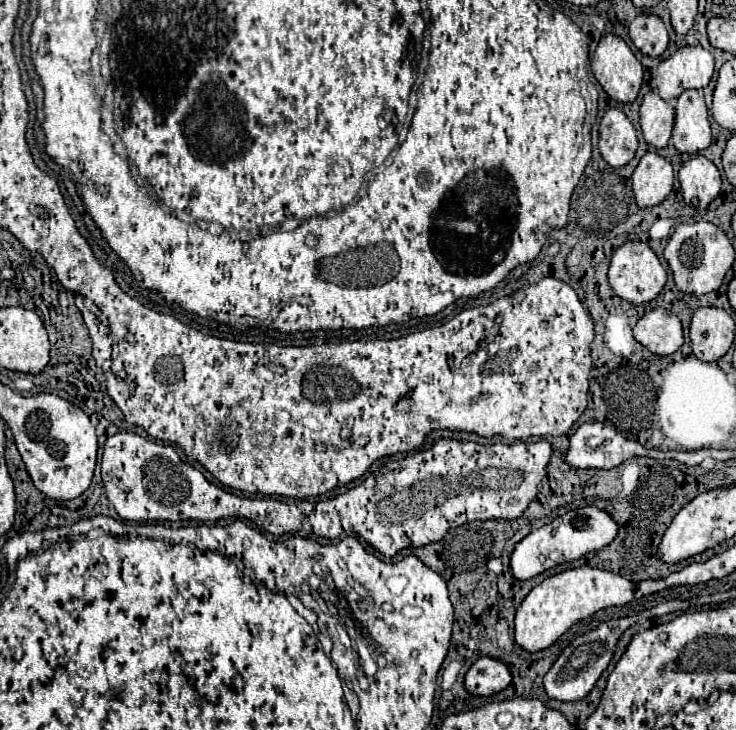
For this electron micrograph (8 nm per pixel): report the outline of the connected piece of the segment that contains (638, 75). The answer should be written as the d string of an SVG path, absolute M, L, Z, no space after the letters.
M614 34L602 36L590 68L612 100L628 104L638 98L644 72L638 58L622 38Z

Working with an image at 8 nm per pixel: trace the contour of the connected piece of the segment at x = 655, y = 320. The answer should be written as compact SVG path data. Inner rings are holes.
M654 308L638 318L634 338L658 356L674 354L684 344L680 320L666 308Z

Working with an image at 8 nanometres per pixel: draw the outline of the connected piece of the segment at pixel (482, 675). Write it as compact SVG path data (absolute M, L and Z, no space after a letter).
M480 656L470 666L470 670L466 672L466 678L464 678L466 690L474 696L498 694L510 682L512 682L512 676L510 676L508 666L500 660L488 658L488 656Z

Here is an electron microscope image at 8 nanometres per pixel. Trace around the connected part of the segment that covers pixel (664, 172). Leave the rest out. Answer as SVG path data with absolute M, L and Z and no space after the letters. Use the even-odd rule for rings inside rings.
M646 152L632 174L636 204L640 208L652 208L660 204L672 190L672 178L674 170L670 160L658 156L656 152Z

